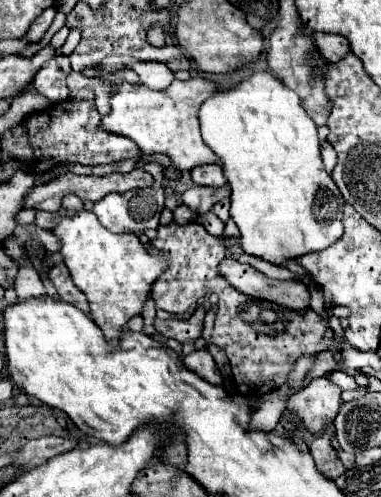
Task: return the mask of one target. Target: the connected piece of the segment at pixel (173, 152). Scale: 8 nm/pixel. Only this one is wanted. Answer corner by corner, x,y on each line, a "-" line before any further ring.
191,78
187,82
175,80
167,90
155,92
147,86
133,86
125,82
121,90
111,96
111,114
103,116
101,126
107,132
123,134
137,142
143,154
165,154
179,170
193,170
203,164
219,164
215,152
203,142
199,132
199,106
213,94
219,92
215,82
203,78

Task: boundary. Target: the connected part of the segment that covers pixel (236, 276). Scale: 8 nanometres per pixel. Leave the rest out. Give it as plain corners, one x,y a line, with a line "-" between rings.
227,258
225,262
221,262
219,272
231,286
235,286
239,292
243,292
247,296
275,302
275,304
295,310
295,312
303,312
309,308
311,296
303,282
271,280
265,274
251,268
249,264
239,264
233,258

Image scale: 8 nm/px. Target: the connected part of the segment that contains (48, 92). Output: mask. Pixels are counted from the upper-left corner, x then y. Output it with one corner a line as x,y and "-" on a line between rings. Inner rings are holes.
55,62
41,66
39,74
35,74
33,78
33,86
39,94
47,96
51,102
63,102
69,98
69,88
65,84
65,72

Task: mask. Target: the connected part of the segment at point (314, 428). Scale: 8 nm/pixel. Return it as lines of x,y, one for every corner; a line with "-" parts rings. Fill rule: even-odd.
317,378
287,400
287,410
297,416
305,430
311,434
321,434
335,420
341,406
339,394
341,388
329,378

